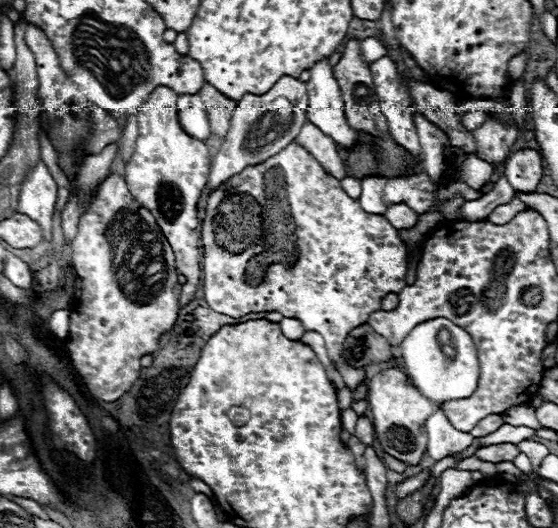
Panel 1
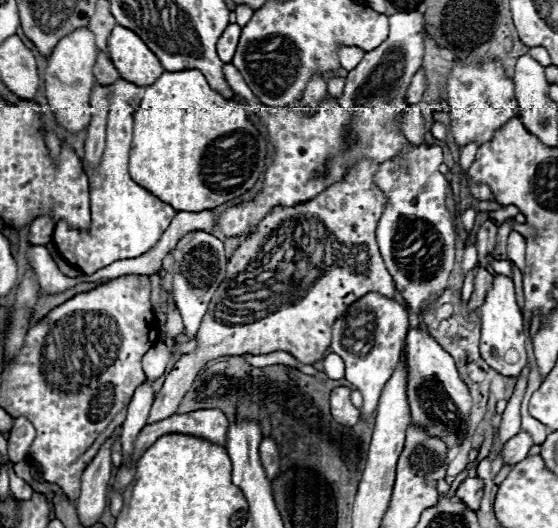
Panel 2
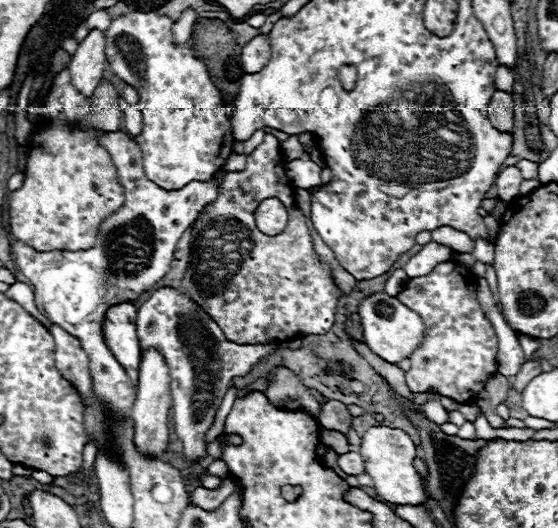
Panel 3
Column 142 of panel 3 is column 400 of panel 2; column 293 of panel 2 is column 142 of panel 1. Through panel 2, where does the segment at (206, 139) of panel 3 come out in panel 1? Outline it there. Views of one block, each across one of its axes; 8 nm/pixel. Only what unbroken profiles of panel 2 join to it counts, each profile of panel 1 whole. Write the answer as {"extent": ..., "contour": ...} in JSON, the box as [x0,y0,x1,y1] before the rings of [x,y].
{"extent":[124,86,210,308],"contour":[[[158,86],[136,112],[138,140],[134,156],[126,164],[124,180],[134,200],[144,204],[144,208],[148,208],[156,218],[156,224],[172,244],[176,270],[188,278],[180,294],[182,308],[194,298],[200,284],[200,234],[196,206],[210,172],[210,154],[202,140],[196,140],[182,130],[176,112],[176,98],[176,92],[166,86]]]}

